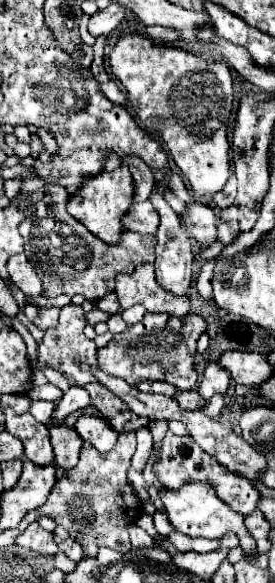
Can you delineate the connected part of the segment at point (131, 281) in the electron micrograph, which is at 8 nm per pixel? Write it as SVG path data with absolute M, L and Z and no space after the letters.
M151 263L137 267L133 275L117 275L117 289L115 289L119 303L123 309L133 305L143 305L151 313L169 313L169 315L187 315L191 305L191 295L175 295L165 291L157 279Z

